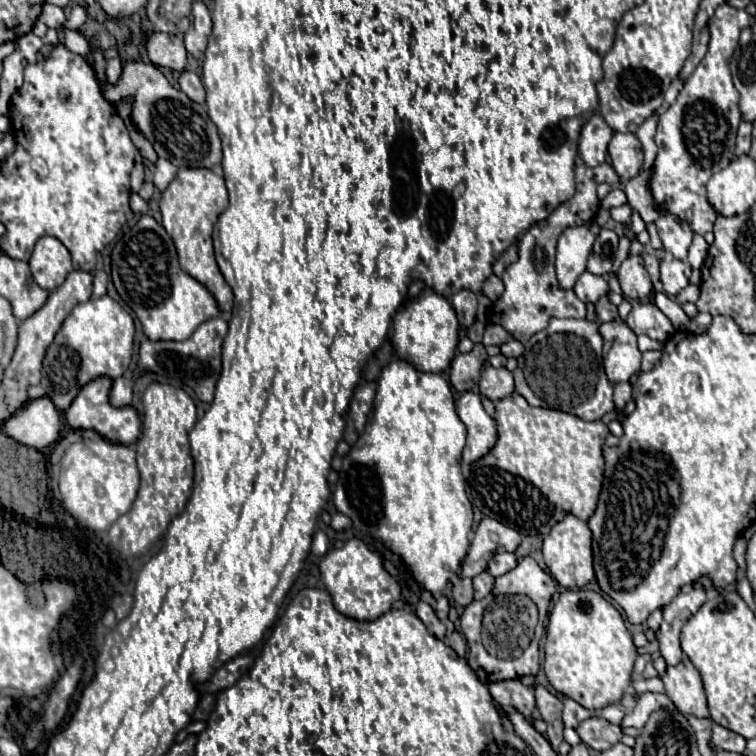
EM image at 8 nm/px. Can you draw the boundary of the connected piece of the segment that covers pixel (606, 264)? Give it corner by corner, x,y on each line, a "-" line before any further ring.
602,228
596,236
596,242
594,242
594,248
588,256
588,272
592,274
598,274
598,276
608,276
610,270
612,270
612,260
614,260
614,254
618,250
618,236
616,232
608,230
608,228

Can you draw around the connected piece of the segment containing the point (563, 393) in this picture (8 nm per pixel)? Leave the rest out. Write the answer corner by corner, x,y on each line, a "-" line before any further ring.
606,296
596,302
596,308
596,322
556,318
550,320
546,330
526,342
526,352
518,358
518,368
514,370
514,382
516,392
522,394
530,406
562,410
582,420
600,420
606,412
614,410
612,384
602,366
602,336
598,334
598,324
614,320
618,310

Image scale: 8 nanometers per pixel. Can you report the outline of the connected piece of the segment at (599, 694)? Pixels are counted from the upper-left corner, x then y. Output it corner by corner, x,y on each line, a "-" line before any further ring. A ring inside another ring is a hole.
562,590
558,602
550,612
550,622
546,628
546,646
544,646
544,670
548,682
566,698
576,700
588,710
602,710
610,704
622,700
624,690
632,682
634,660
638,652
632,642
622,614
598,592
592,590

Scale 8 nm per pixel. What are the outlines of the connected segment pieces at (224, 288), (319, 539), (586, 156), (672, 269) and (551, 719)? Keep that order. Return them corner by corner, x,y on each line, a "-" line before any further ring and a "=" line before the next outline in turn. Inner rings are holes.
182,168
178,170
178,178
168,186
168,190
162,194
160,200
160,212
162,212
162,224
170,238
174,240
178,262
184,272
188,272
192,278
196,278
206,290
216,298
218,308
222,312
232,310
232,288
226,284
216,260
214,260
214,248
212,248
212,228
218,220
218,216
228,206
228,192
222,176
216,176
208,168
=
318,530
318,532
314,534
312,554
316,554
316,556
324,556
326,552
328,552
328,538
326,538
326,534
324,534
322,530
=
596,112
580,132
580,144
578,144
578,154
588,166
598,166
606,160
606,148
612,138
612,128
604,122
604,118
=
662,260
660,262
660,274
662,274
662,286
666,296
674,298
682,288
688,286
688,276
690,276
690,266
680,262
680,260
=
536,686
536,708
540,710
544,722
548,724
548,732
546,738
552,744
554,750
558,750
558,746
562,744
562,702
552,696
544,686

